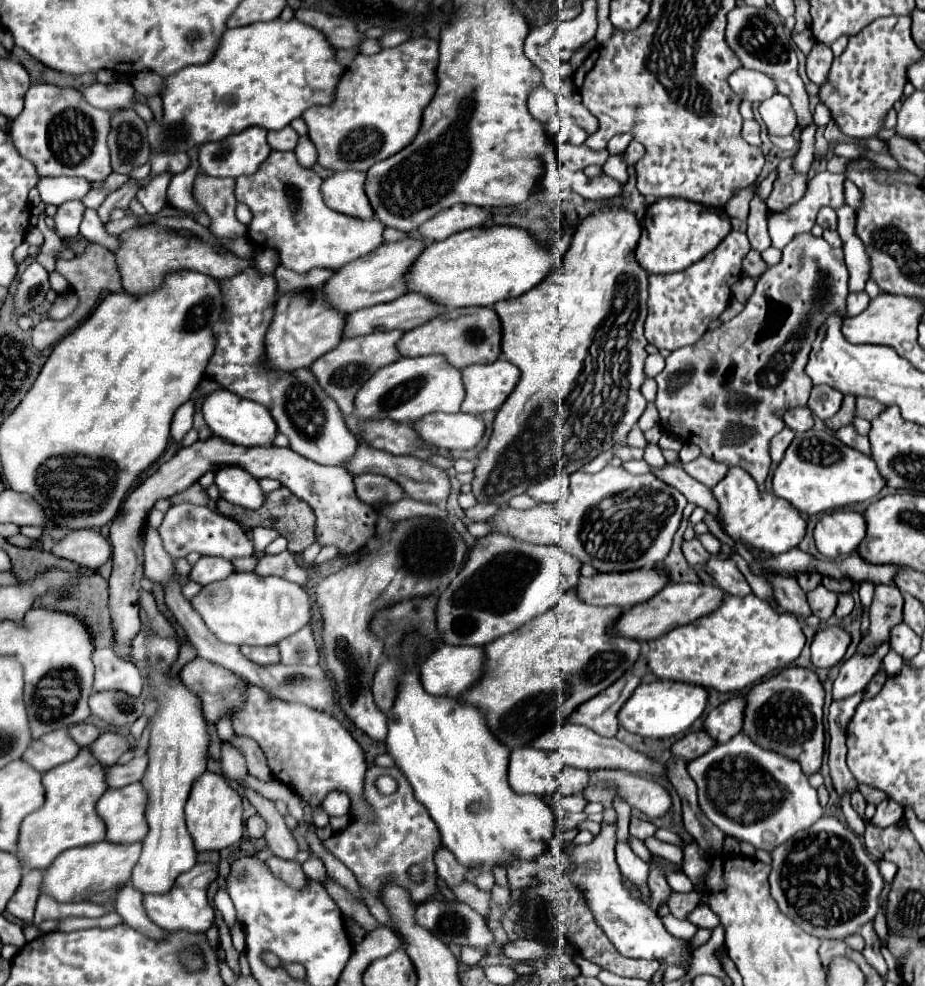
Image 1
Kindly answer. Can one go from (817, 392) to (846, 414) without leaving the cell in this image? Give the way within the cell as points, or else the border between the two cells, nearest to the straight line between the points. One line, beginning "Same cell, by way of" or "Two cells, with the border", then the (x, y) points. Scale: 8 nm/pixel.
Two cells, with the border (822, 423), (824, 423), (827, 419), (830, 419), (831, 417), (833, 417), (833, 415), (836, 415), (839, 412), (844, 396)

